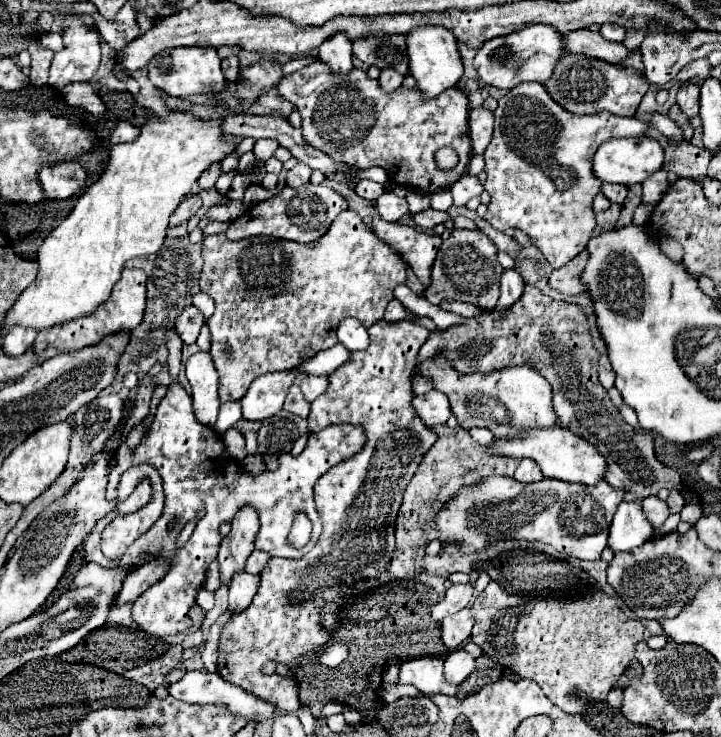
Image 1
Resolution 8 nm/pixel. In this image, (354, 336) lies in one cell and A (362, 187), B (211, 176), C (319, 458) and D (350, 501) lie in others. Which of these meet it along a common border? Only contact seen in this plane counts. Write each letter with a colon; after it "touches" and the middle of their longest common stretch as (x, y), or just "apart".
A: apart
B: apart
C: apart
D: touches (368, 345)

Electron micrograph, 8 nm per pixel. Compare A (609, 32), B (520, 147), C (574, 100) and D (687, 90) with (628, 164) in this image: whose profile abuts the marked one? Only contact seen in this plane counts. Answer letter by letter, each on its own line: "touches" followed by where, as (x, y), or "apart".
A: apart
B: touches (605, 142)
C: apart
D: apart

